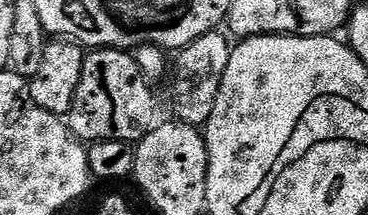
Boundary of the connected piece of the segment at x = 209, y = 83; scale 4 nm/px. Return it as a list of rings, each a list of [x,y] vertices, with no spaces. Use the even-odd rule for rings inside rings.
[[[215,29],[192,41],[187,47],[177,52],[175,61],[172,63],[172,77],[174,73],[174,115],[173,118],[180,123],[189,123],[191,127],[201,128],[212,117],[212,105],[216,105],[216,93],[220,93],[220,85],[224,81],[224,69],[228,69],[232,43],[221,30]]]

